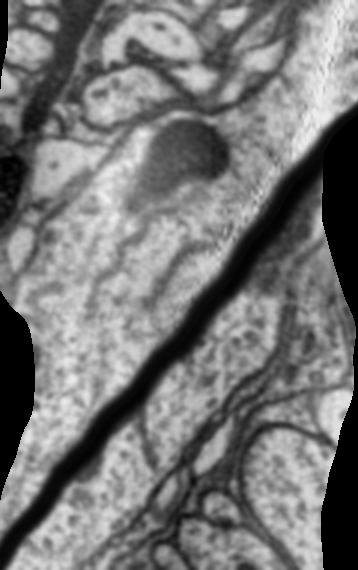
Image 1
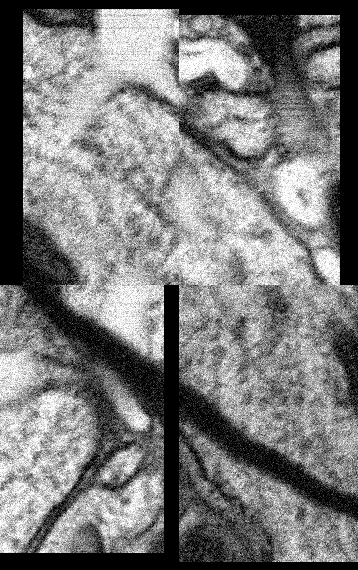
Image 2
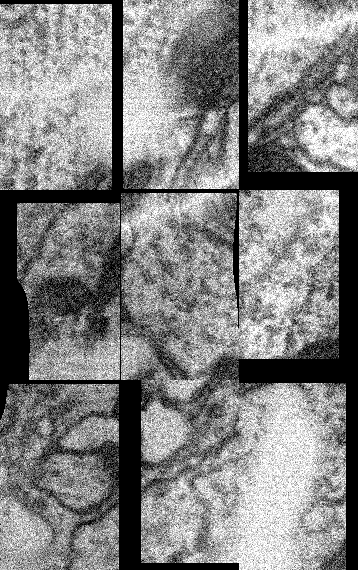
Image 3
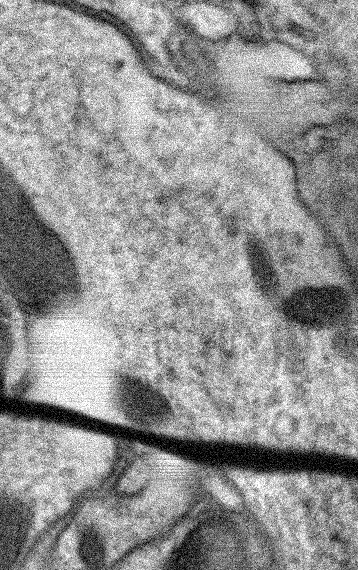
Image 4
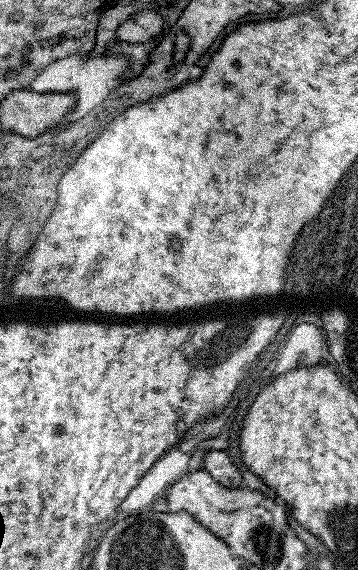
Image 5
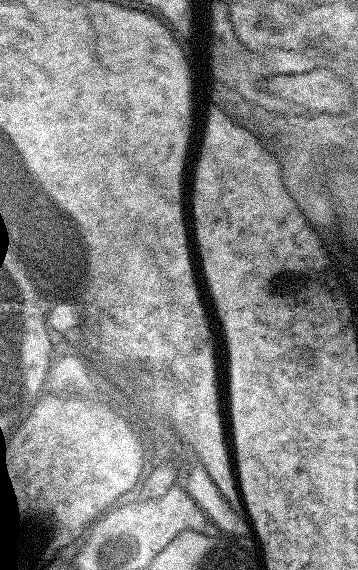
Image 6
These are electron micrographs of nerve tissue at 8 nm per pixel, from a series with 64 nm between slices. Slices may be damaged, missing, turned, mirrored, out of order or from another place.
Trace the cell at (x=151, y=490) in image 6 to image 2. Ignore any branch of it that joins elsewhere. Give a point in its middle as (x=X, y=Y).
(x=123, y=463)

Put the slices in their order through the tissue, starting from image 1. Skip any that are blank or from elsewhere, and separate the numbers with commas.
1, 2, 3, 4, 5, 6

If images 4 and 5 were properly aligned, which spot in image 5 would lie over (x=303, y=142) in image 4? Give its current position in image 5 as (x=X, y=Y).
(x=52, y=152)

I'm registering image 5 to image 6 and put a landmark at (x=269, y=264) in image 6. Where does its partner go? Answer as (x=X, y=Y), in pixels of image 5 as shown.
(x=72, y=287)

